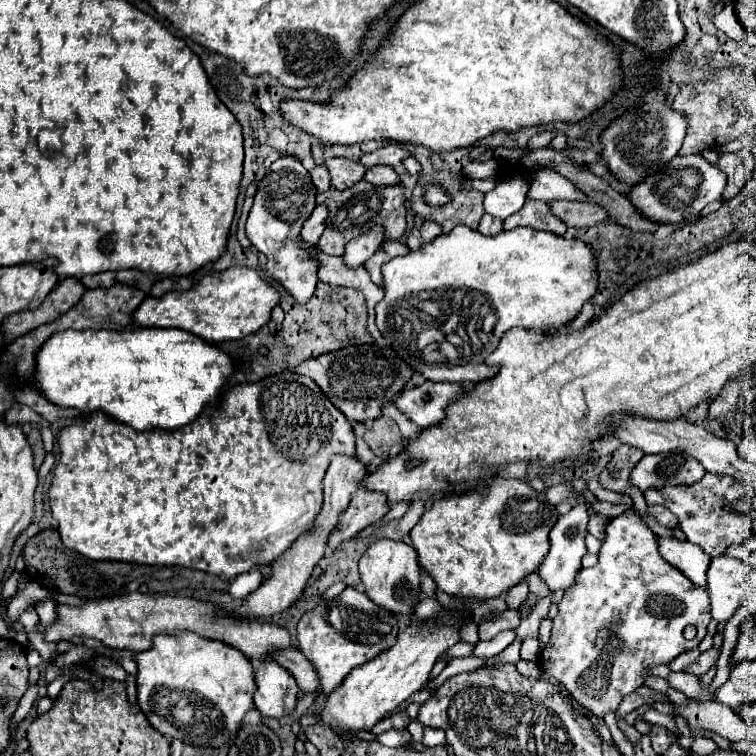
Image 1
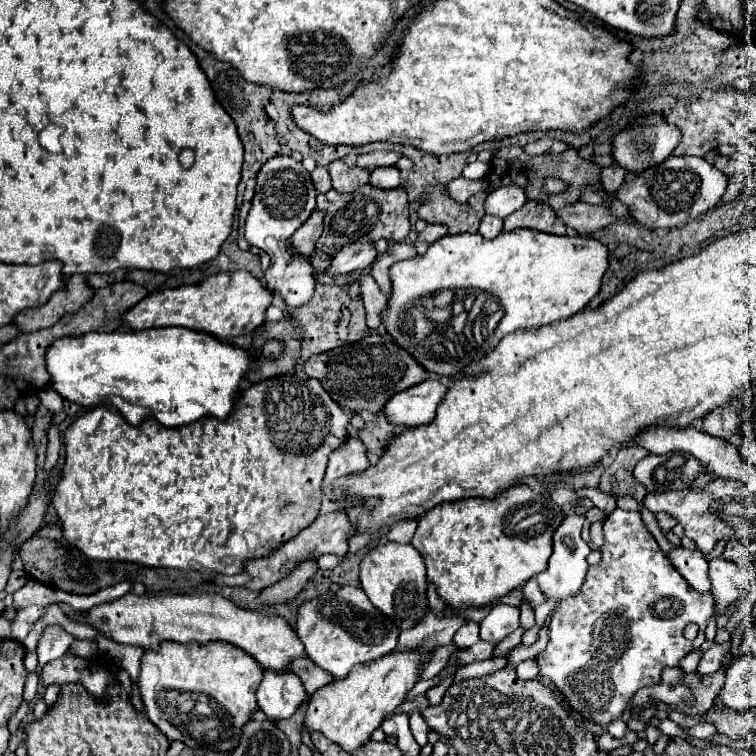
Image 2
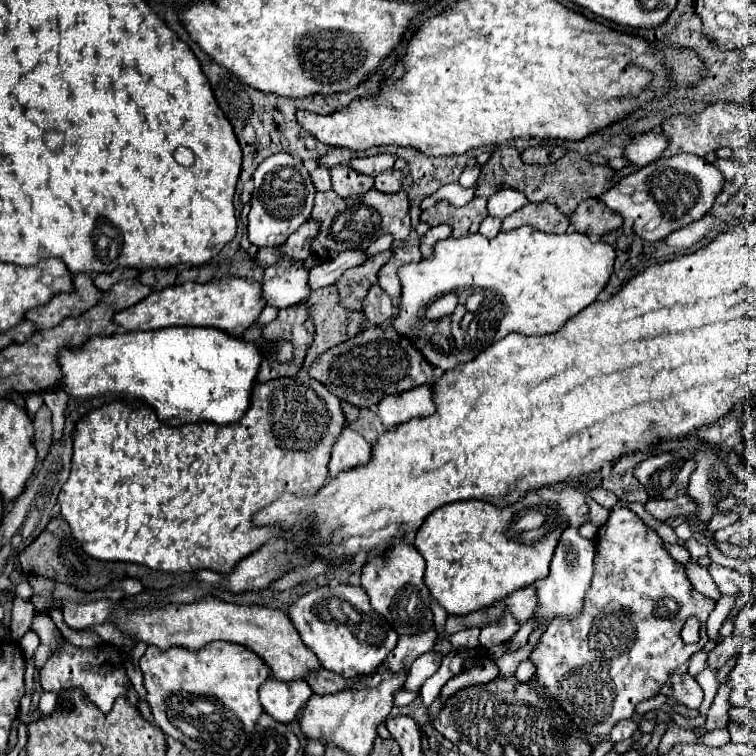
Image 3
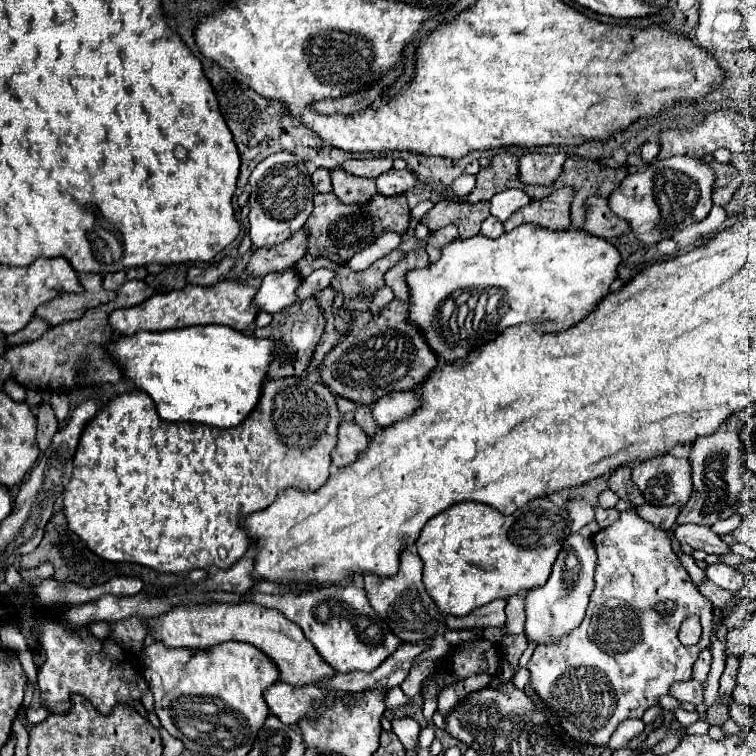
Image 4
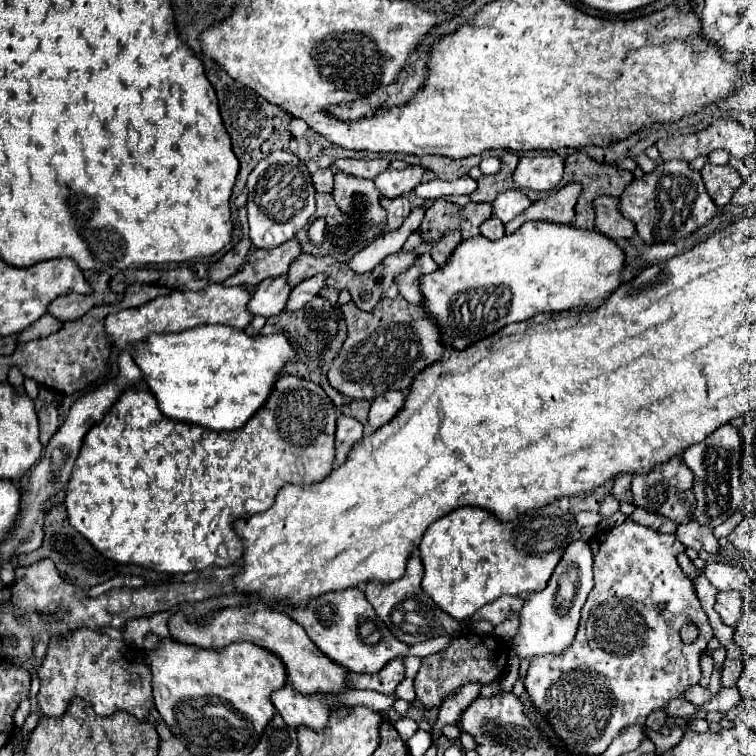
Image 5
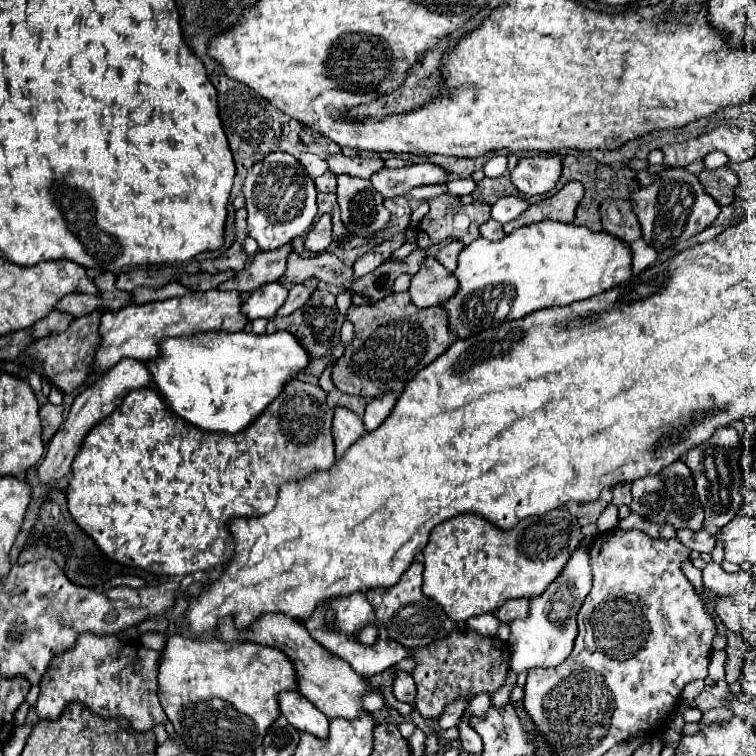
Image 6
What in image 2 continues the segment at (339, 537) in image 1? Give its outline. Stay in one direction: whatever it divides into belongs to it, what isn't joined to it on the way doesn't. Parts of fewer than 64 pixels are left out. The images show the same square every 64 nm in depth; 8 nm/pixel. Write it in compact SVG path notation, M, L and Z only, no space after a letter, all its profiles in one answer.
M334 510L331 512L320 512L316 519L299 534L286 543L281 544L274 552L270 552L266 558L254 558L244 566L244 572L248 574L248 584L244 586L246 590L262 590L278 580L282 580L290 573L300 562L309 559L318 559L326 553L345 555L348 552L348 534L352 532L350 520L344 516L344 512Z

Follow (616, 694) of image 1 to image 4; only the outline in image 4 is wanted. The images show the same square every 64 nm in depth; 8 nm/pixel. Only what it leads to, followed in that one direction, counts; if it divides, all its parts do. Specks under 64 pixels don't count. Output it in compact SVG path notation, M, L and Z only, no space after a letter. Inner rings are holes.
M634 510L622 512L620 520L610 528L600 530L592 542L598 554L598 564L594 572L596 588L590 594L586 616L582 624L556 646L536 648L528 662L528 672L530 688L548 708L554 708L562 730L566 730L570 738L590 746L606 746L620 722L626 718L642 718L650 706L656 706L662 696L670 694L674 682L692 680L694 662L710 644L712 604L692 584L688 572L672 550L668 532L644 522ZM692 614L700 616L702 638L696 646L684 646L678 640L678 630Z

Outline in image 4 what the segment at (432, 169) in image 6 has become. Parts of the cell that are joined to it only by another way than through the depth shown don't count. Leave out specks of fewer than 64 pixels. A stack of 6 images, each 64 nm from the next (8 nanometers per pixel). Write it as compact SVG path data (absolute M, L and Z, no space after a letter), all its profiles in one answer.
M388 170L376 178L378 192L382 196L398 196L416 186L416 174L412 170Z

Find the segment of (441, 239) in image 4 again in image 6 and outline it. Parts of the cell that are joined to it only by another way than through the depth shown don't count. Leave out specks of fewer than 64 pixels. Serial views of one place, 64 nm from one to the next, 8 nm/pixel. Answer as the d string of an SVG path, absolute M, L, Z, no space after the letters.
M454 240L454 242L450 242L450 244L446 244L438 254L436 254L436 260L442 264L442 266L446 266L450 272L454 272L456 270L456 260L458 260L458 254L462 252L462 242L460 240Z

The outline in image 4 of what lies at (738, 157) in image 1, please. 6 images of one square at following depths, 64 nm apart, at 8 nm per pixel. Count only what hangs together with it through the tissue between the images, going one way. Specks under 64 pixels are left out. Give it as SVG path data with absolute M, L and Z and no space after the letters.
M710 162L710 168L716 174L716 182L714 182L714 190L712 190L712 200L714 204L728 204L732 194L742 186L742 174L736 166L732 164L718 164L718 162Z

